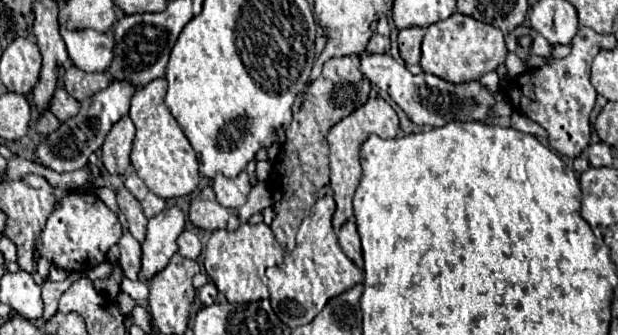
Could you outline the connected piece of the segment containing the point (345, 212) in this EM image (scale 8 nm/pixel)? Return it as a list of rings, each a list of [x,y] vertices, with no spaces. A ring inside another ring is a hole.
[[[371,95],[367,99],[365,105],[361,105],[359,109],[355,109],[351,115],[347,115],[345,119],[341,119],[339,123],[335,123],[329,129],[327,141],[329,141],[329,161],[331,161],[331,189],[333,189],[333,197],[337,203],[335,215],[333,215],[333,227],[335,231],[341,229],[341,225],[353,217],[353,195],[355,189],[359,185],[361,179],[361,167],[359,167],[359,147],[361,143],[369,137],[369,135],[379,135],[381,139],[391,139],[397,135],[399,129],[399,119],[397,113],[393,111],[393,107],[379,95]]]

